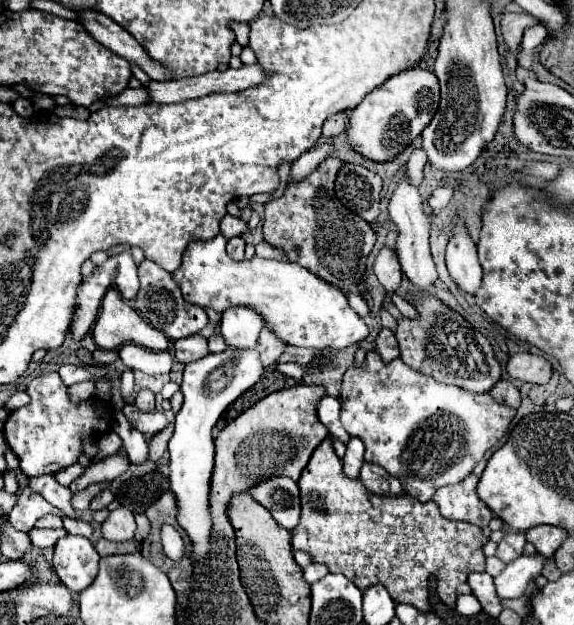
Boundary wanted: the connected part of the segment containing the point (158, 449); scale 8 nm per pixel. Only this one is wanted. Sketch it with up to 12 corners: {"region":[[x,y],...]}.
{"region":[[173,425],[151,439],[149,443],[149,459],[161,459],[167,451]]}

